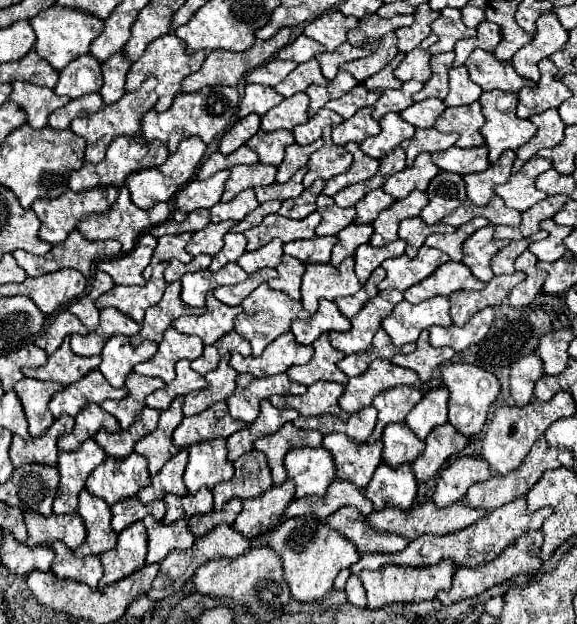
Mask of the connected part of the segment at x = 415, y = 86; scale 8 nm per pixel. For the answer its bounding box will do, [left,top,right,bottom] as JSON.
[372,81,422,121]

